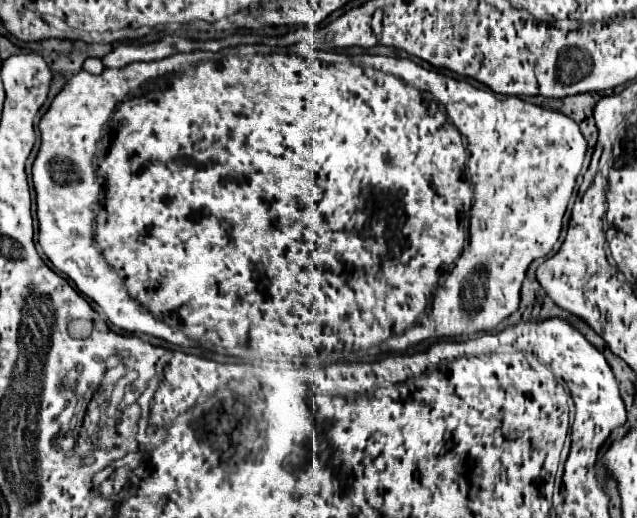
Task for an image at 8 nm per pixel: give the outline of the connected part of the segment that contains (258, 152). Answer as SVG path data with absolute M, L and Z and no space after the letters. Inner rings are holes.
M299 41L286 49L277 47L278 53L274 53L273 50L274 47L258 44L239 45L217 53L211 51L175 53L171 57L153 63L151 61L129 63L119 69L107 67L103 69L101 75L93 75L81 69L71 77L67 77L63 89L55 95L47 113L39 121L41 147L33 161L39 245L47 255L47 259L53 263L53 267L57 271L63 271L71 281L75 281L77 289L89 299L93 299L105 311L113 326L125 333L147 333L179 345L177 335L181 329L191 339L209 341L221 347L231 347L231 345L235 347L239 345L241 339L241 325L247 325L249 349L259 351L261 355L312 357L318 368L322 367L323 363L325 365L337 363L337 359L345 359L349 355L354 355L356 359L362 361L363 351L371 347L379 347L387 339L389 340L380 353L389 350L406 351L407 348L425 339L459 337L459 335L473 335L477 331L493 331L501 321L513 315L519 309L521 283L525 279L525 271L529 263L535 261L537 257L545 257L559 239L563 213L567 209L571 191L575 187L575 179L581 171L583 157L587 151L587 141L579 131L579 125L559 111L549 111L531 105L527 101L521 101L517 97L499 97L491 91L477 89L471 83L459 81L441 71L425 69L410 58L376 55L374 61L373 56L368 55L368 65L365 65L365 61L357 61L357 57L350 57L342 52L319 51L317 55L317 51L313 51L313 47L307 41ZM110 119L111 123L117 125L115 135L109 137L109 147L103 149L101 155L97 157L104 133L103 125L108 124ZM99 191L103 191L103 201L101 201L103 207L95 219ZM101 253L117 273L109 269L107 263L99 267Z

